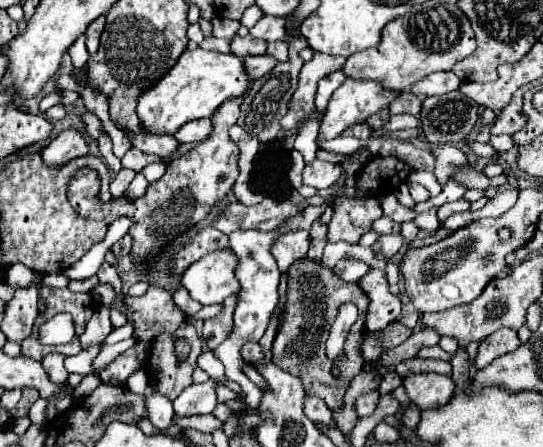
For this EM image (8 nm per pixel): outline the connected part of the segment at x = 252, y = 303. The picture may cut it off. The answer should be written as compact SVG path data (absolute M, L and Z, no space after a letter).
M307 206L305 212L287 218L287 222L271 232L261 232L261 230L241 230L241 232L233 232L229 234L229 246L231 250L237 254L239 264L237 264L237 278L241 282L241 292L239 292L239 302L235 308L235 326L233 332L229 334L229 338L215 350L215 356L221 358L221 362L225 364L225 378L237 382L245 395L245 402L252 411L257 411L261 401L261 390L247 377L243 372L243 366L247 364L241 356L241 348L251 342L251 340L259 340L269 324L269 316L273 312L273 308L277 306L277 284L279 284L279 276L281 272L277 270L277 264L273 262L273 254L271 254L271 246L277 242L277 238L281 238L283 234L289 232L297 232L297 230L311 230L313 222L317 218L321 218L321 214L325 212L323 206Z

